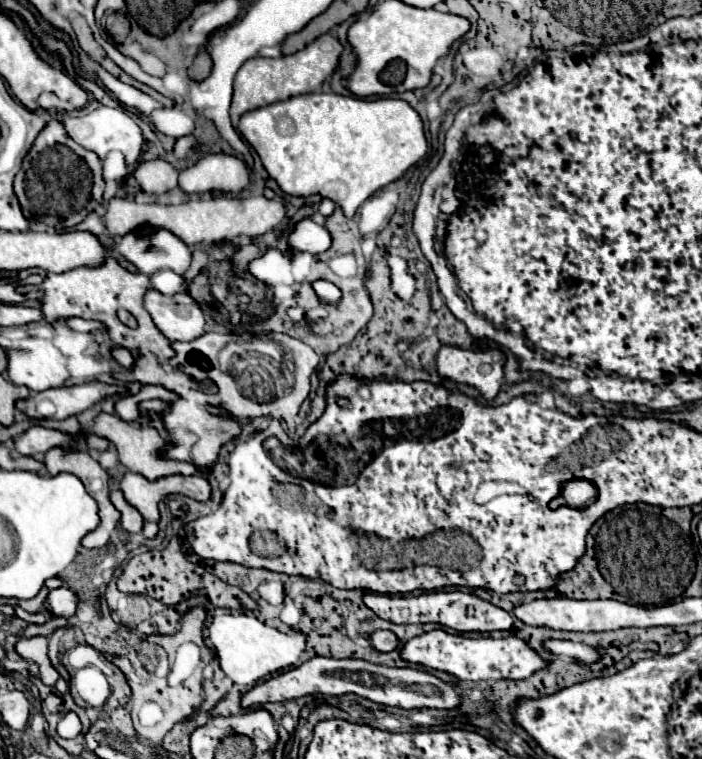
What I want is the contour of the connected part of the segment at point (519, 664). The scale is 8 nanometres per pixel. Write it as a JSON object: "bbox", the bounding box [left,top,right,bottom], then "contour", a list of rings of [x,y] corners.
{"bbox":[401,630,549,682],"contour":[[[431,630],[427,634],[421,634],[419,638],[409,640],[401,650],[401,658],[421,664],[425,668],[449,672],[465,682],[503,678],[523,680],[549,664],[523,638],[517,638],[515,633],[509,631],[503,638],[465,638],[459,634],[449,634],[445,630]]]}

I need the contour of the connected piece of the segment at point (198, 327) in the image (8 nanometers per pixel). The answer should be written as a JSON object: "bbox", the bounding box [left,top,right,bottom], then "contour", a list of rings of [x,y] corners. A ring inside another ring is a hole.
{"bbox":[145,288,205,342],"contour":[[[151,288],[145,294],[145,306],[151,318],[155,318],[155,326],[171,342],[191,342],[205,334],[205,314],[187,292],[165,296]]]}

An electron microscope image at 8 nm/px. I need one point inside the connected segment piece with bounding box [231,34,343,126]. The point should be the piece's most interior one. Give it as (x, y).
(260, 81)

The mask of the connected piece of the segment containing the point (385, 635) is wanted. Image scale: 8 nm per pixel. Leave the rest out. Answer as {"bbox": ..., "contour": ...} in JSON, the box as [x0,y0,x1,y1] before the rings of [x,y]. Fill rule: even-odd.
{"bbox":[369,630,399,652],"contour":[[[377,630],[369,638],[373,642],[373,648],[379,652],[391,652],[399,646],[399,638],[395,638],[395,634],[391,630]]]}

